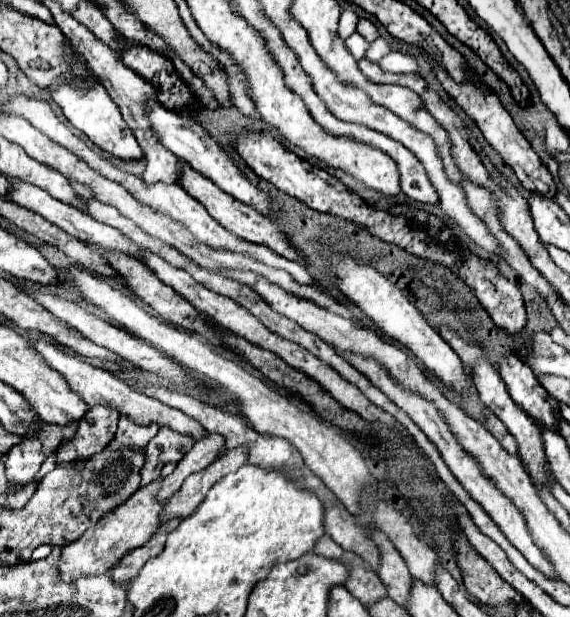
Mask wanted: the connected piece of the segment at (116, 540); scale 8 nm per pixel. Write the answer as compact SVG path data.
M160 476L156 482L148 484L146 488L136 490L134 496L130 496L130 500L114 508L114 512L102 516L102 520L98 520L94 528L88 528L84 536L80 536L80 540L74 540L74 544L62 548L58 562L60 578L64 582L74 582L78 576L98 576L116 566L122 560L122 556L126 556L130 550L146 544L146 540L150 540L150 536L160 526L160 512L164 508L164 502L158 502L156 494L162 480L164 478Z

